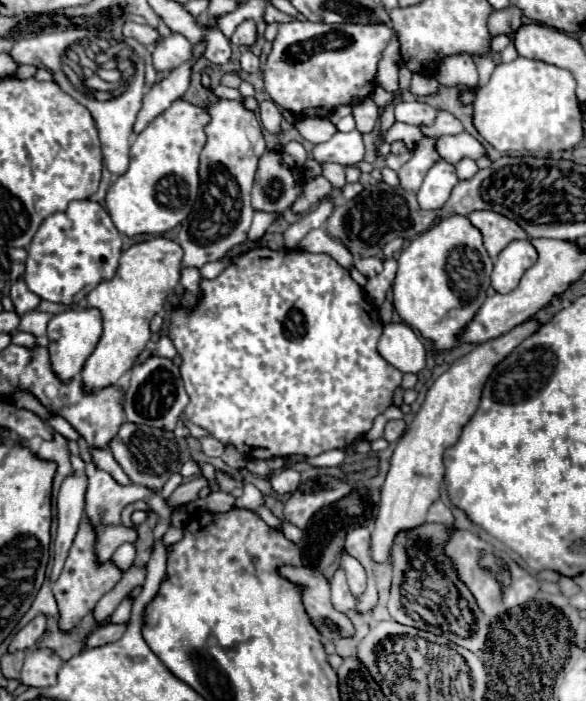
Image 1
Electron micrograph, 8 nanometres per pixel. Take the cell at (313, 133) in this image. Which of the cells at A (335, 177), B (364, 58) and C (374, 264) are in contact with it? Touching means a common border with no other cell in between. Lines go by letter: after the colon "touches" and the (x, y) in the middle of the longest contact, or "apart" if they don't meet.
A: apart
B: touches (313, 116)
C: apart

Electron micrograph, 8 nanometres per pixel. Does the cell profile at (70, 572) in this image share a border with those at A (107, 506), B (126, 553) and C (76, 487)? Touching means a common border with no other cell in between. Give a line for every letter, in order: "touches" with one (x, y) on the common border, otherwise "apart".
A: touches (96, 539)
B: touches (117, 565)
C: touches (69, 548)

